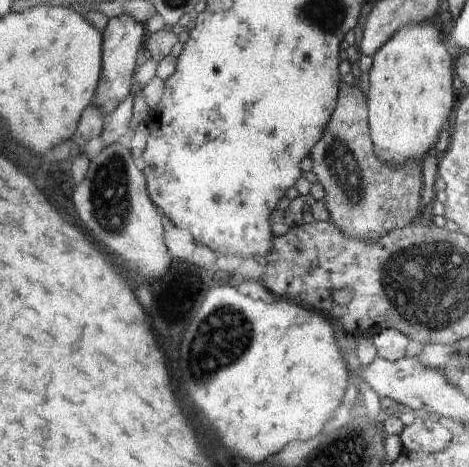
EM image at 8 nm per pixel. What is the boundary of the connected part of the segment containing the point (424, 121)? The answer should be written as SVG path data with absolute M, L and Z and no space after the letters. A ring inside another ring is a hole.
M421 22L405 26L395 32L391 39L373 56L369 73L369 91L366 94L368 103L368 126L375 157L390 168L400 168L407 162L423 165L424 158L433 153L439 134L453 111L453 72L447 45L443 43L440 32Z

